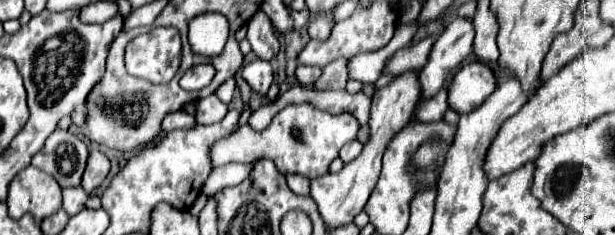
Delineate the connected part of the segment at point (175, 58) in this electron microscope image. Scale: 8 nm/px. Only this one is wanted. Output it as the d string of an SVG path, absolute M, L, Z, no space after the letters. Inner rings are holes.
M155 28L127 46L129 74L153 84L169 82L181 66L181 40L175 28Z

